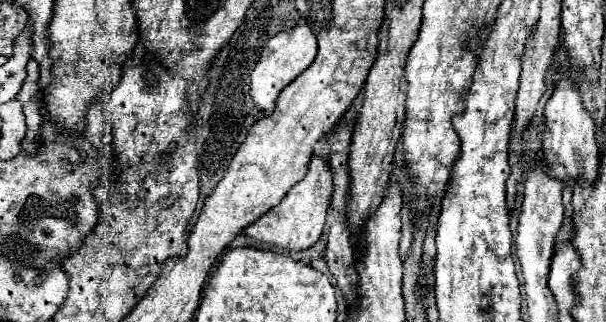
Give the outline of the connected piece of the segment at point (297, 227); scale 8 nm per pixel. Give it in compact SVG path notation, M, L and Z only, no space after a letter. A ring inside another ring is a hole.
M313 155L309 163L307 175L287 191L287 195L277 203L273 209L269 209L263 217L259 217L255 223L251 223L245 229L245 235L261 241L275 245L283 251L303 251L315 245L323 233L327 211L331 205L331 195L333 195L333 183L331 183L331 171L327 163Z

